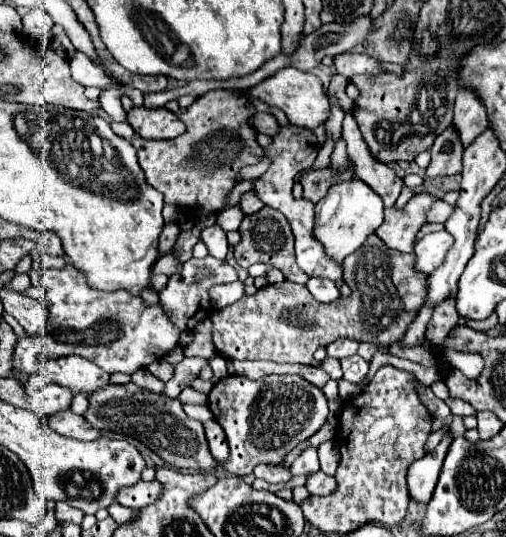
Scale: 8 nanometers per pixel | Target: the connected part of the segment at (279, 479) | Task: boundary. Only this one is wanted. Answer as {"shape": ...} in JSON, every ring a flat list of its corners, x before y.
{"shape":[[260,465,254,469,254,475,268,483,286,483,288,479,292,479,290,469,282,465]]}

